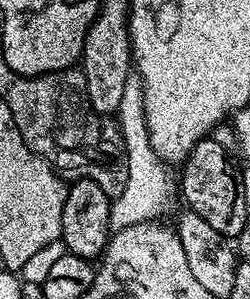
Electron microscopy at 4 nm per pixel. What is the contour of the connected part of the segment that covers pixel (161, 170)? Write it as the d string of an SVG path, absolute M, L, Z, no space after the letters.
M132 74L126 82L126 90L122 90L122 102L115 110L120 118L118 129L124 139L124 158L126 175L122 190L112 200L110 222L113 229L119 230L135 224L147 224L155 221L160 207L168 200L168 171L169 165L160 159L159 154L150 146L150 130L144 117L144 86L140 83L139 75Z

